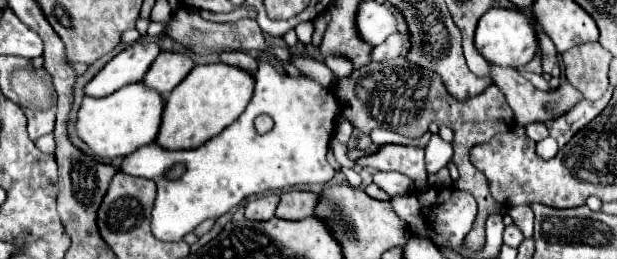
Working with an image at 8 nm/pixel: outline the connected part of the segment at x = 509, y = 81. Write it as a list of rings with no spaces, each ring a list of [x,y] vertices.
[[[491,67],[495,73],[495,85],[503,89],[507,103],[515,113],[517,125],[527,123],[547,123],[563,113],[563,83],[555,91],[539,91],[527,79],[523,79],[517,69]]]

